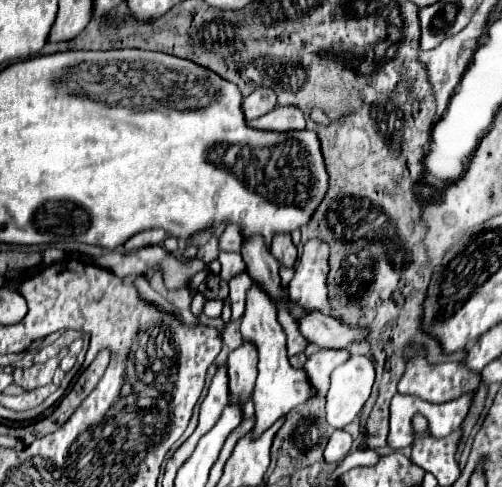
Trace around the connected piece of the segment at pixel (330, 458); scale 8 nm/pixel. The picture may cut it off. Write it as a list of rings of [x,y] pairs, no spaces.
[[[335,431],[327,443],[323,456],[328,463],[341,461],[351,449],[353,437],[347,431]]]

